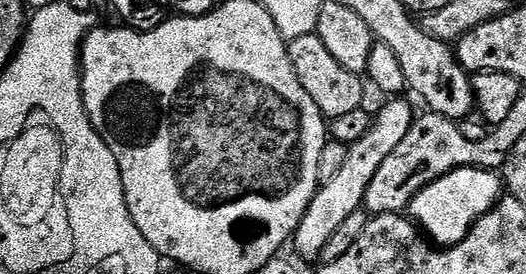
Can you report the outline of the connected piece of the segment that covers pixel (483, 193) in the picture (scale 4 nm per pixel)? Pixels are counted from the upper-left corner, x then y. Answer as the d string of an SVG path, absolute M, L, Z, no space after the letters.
M480 167L457 169L429 184L417 197L413 197L409 215L432 244L440 248L452 247L471 232L471 227L482 215L495 207L504 191L504 180L496 172Z

